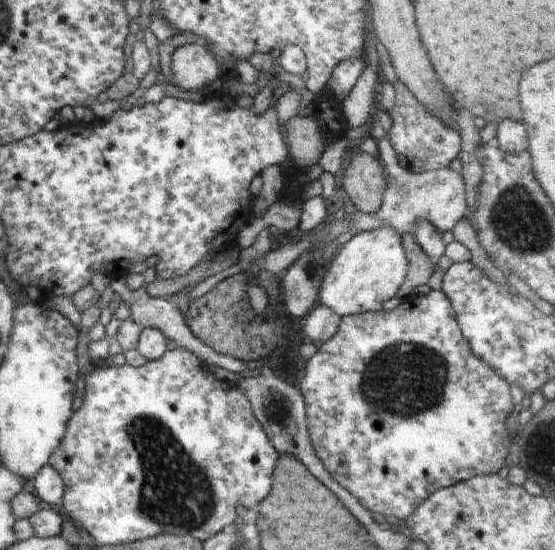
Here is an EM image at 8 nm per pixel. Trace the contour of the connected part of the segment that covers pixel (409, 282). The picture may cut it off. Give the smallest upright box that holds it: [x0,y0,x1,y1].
[394,234,436,299]

